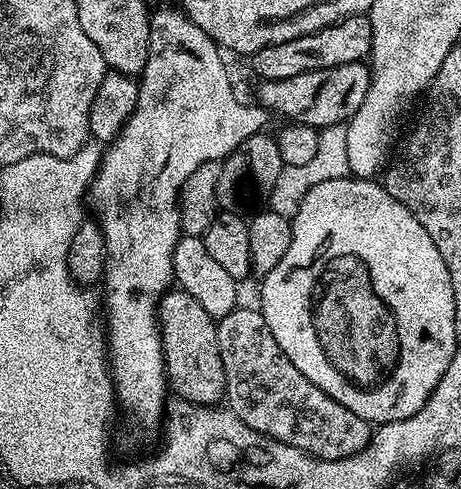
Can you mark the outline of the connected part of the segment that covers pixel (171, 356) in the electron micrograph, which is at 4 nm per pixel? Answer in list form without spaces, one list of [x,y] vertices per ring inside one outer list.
[[[178,287],[168,289],[159,300],[158,315],[170,392],[194,405],[218,406],[226,398],[227,384],[221,351],[217,351],[216,318],[211,317],[193,295]]]

